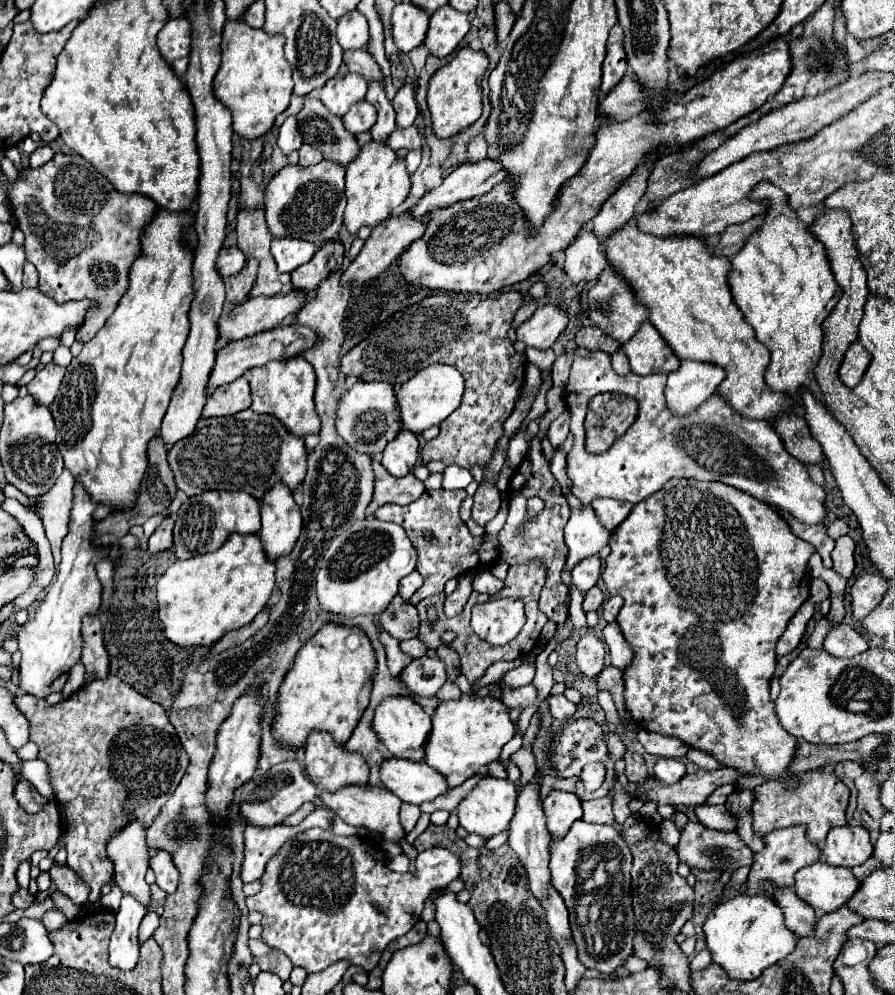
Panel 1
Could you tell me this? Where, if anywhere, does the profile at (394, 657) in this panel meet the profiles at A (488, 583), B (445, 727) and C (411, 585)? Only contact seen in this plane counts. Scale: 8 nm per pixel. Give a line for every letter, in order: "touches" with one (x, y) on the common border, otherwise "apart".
A: apart
B: apart
C: apart

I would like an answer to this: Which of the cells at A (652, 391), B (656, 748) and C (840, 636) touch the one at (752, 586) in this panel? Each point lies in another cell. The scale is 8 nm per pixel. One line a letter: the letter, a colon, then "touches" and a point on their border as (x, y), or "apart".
A: touches (713, 481)
B: touches (666, 735)
C: apart

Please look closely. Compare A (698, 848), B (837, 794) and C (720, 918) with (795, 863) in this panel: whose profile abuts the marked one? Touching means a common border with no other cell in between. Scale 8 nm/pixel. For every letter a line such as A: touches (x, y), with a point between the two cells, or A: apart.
A: touches (754, 861)
B: touches (793, 826)
C: touches (754, 895)

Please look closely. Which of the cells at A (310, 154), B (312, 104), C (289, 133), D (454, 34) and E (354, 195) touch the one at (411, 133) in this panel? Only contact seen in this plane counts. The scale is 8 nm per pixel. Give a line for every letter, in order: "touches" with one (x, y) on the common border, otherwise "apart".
A: apart
B: apart
C: apart
D: apart
E: touches (390, 147)

